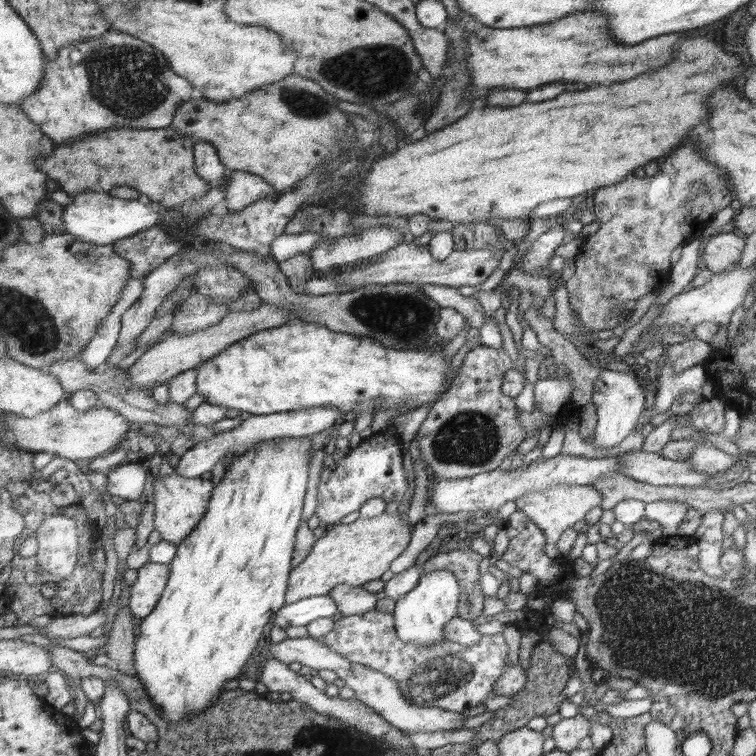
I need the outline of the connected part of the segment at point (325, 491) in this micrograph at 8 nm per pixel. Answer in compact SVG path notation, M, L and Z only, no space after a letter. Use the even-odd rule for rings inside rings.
M382 431L362 440L356 448L350 448L344 458L335 461L333 469L323 465L316 488L318 490L316 516L331 527L340 523L344 516L360 510L364 502L370 498L382 498L386 503L406 500L408 478L402 464L404 458L398 434Z

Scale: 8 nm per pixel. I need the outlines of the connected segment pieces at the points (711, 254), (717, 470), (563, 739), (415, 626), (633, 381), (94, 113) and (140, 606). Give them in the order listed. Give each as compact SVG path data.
M733 230L728 233L711 235L708 244L704 246L702 258L709 270L722 273L733 264L739 264L742 250L745 246L745 236Z
M712 441L696 446L695 450L687 458L692 464L692 470L696 472L708 472L708 474L719 474L734 465L740 459L715 448Z
M580 713L573 718L564 718L552 728L552 738L555 741L556 749L564 752L572 752L578 749L578 744L589 735L591 724Z
M434 570L424 573L412 591L398 598L394 608L394 623L398 636L408 644L417 644L422 648L434 646L443 640L444 627L454 618L460 618L460 598L464 587L452 571Z
M605 369L600 370L600 378L592 386L590 401L596 406L597 425L594 429L594 447L607 449L619 445L634 430L642 411L649 405L649 398L635 371L624 373Z
M106 31L102 35L96 37L90 37L84 39L84 41L76 41L76 43L70 43L64 48L60 49L56 59L47 59L44 61L44 81L40 83L40 89L36 89L32 95L24 97L24 101L20 101L20 108L27 114L28 118L32 122L39 123L42 127L42 131L48 138L51 138L52 142L57 144L68 143L76 141L82 137L96 133L104 133L104 131L118 129L118 128L137 128L137 129L161 129L166 128L172 124L175 118L176 109L184 102L191 99L194 87L188 82L188 79L183 75L176 74L171 68L171 64L168 62L166 56L159 50L156 50L151 43L144 42L143 39L136 38L135 35L124 34L120 31Z
M148 561L138 568L138 577L130 587L129 610L138 621L155 610L170 580L170 565Z

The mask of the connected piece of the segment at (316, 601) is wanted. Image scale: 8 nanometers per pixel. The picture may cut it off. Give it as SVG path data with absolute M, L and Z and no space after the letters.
M330 595L314 596L289 604L276 611L274 624L286 631L290 627L306 627L307 624L319 618L331 619L337 612L339 612L337 604Z

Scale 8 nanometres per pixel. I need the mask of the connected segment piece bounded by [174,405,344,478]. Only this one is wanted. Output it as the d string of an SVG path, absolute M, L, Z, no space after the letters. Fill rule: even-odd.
M332 405L316 406L308 409L297 410L294 412L276 412L276 414L251 415L243 420L237 428L215 434L209 440L196 443L188 452L185 452L178 463L176 473L188 478L198 478L204 472L211 471L218 460L224 456L234 453L244 453L252 449L254 444L272 441L280 438L310 437L324 430L333 429L341 422L344 413L338 407Z

